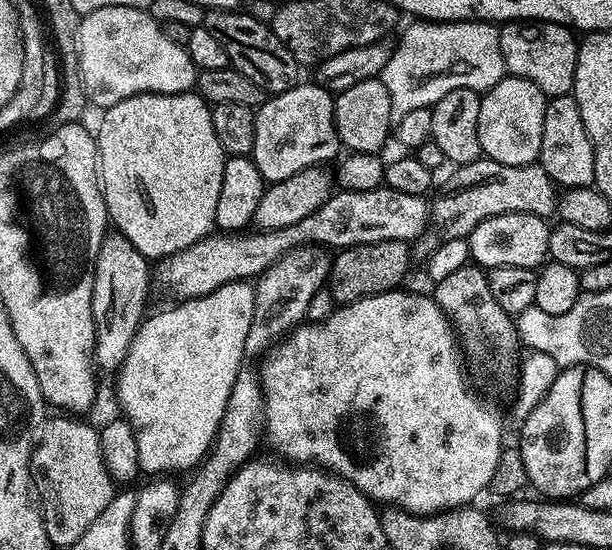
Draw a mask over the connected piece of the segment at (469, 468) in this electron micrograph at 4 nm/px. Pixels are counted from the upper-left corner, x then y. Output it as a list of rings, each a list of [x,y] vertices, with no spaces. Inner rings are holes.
[[[402,291],[376,294],[372,298],[360,298],[360,302],[335,307],[328,318],[299,324],[261,357],[260,391],[264,401],[264,420],[267,423],[266,428],[264,424],[264,440],[286,459],[283,461],[293,462],[298,466],[317,466],[333,475],[341,476],[379,505],[401,508],[403,512],[410,512],[414,516],[435,516],[437,512],[449,512],[452,508],[469,505],[477,501],[474,499],[482,491],[485,493],[489,489],[498,463],[502,461],[504,441],[497,418],[470,396],[466,389],[467,381],[460,363],[460,349],[446,313],[438,308],[438,304],[429,295],[417,296],[414,292]]]

